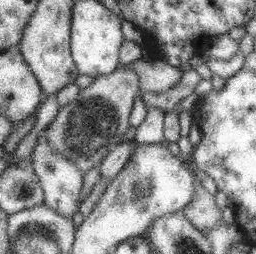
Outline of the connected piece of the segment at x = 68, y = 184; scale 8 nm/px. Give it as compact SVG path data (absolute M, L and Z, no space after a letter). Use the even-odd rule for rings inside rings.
M44 132L36 139L31 163L43 189L43 204L62 217L72 217L78 210L83 173L48 147Z

